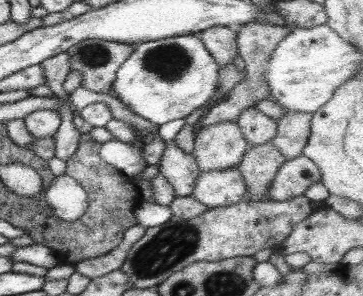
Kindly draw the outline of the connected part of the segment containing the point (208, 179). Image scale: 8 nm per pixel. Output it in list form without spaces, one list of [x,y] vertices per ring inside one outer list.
[[[233,166],[229,170],[200,172],[191,196],[207,208],[217,208],[246,199],[247,190],[243,176],[239,174],[237,166]]]

